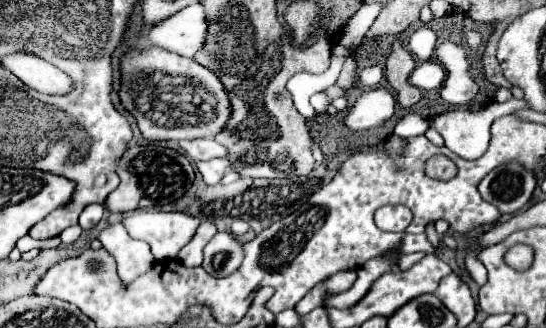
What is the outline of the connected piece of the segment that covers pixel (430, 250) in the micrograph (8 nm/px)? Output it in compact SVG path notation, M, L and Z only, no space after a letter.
M407 234L405 236L405 242L401 246L401 252L403 254L409 254L409 252L425 252L425 254L437 254L441 248L439 246L433 246L425 234Z

